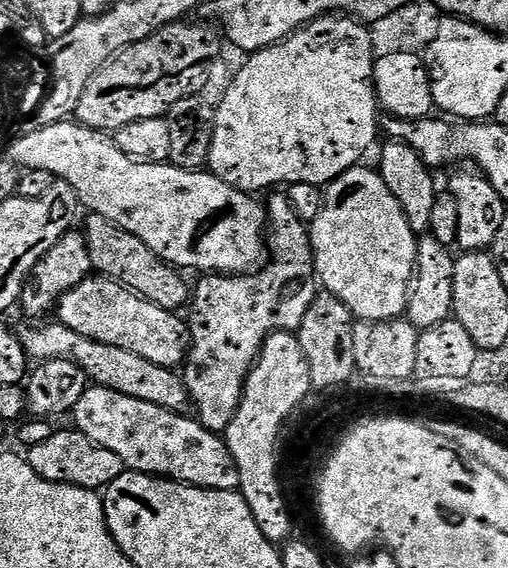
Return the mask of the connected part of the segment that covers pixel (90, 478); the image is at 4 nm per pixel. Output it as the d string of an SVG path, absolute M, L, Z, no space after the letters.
M69 428L69 430L57 429L50 440L42 440L42 444L34 444L27 447L26 457L30 468L42 476L42 480L51 482L65 482L78 488L86 488L97 492L103 491L105 486L118 480L118 476L126 473L126 467L122 456L110 452L110 448L102 448L90 440L81 430Z

